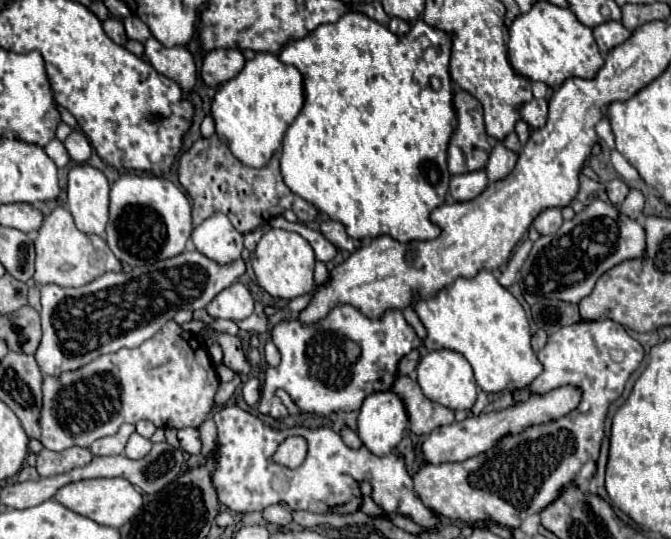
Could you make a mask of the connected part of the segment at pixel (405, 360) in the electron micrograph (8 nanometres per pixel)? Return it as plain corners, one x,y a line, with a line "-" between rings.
412,349
408,355
404,355
404,357
400,359
400,363
398,363
398,375
410,375
410,373
416,369
418,359
420,359
418,349

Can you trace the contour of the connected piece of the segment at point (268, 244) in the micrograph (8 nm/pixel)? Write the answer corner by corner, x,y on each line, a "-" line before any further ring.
268,229
254,251
252,269
256,273
256,283
272,297
294,299
308,295
314,289
314,263
314,249
304,237
286,229

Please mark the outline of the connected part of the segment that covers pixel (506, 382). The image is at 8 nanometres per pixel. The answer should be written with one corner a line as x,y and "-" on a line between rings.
490,271
472,279
458,277
436,297
418,301
416,313
428,331
426,349
450,349
464,355
474,369
478,387
486,393
522,389
542,373
542,363
530,347
530,325
522,305
508,289
498,285

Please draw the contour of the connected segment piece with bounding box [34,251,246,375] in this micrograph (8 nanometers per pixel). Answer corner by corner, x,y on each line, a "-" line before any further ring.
184,251
176,257
156,261
152,265
142,265
134,267
128,273
104,273
102,277
94,279
92,283
86,283
76,289
64,289
58,285
42,285
40,295
42,295
42,341
34,353
40,371
44,375
60,375
62,371
74,371
80,369
82,365
90,363
92,359
114,353
122,347
138,347
166,323
170,321
176,311
180,309
190,309
198,311
204,309
222,289
232,285
242,273
246,271
246,263
242,259
230,263
230,265
218,265
206,255
198,251

